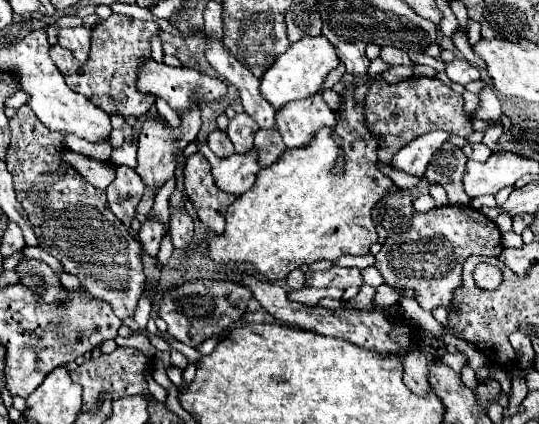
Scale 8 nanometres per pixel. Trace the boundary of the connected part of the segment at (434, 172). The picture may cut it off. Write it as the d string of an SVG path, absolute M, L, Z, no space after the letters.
M445 143L439 151L435 151L425 179L429 183L441 183L449 195L449 205L469 205L471 197L463 191L463 175L465 175L467 157L463 151L451 143Z

